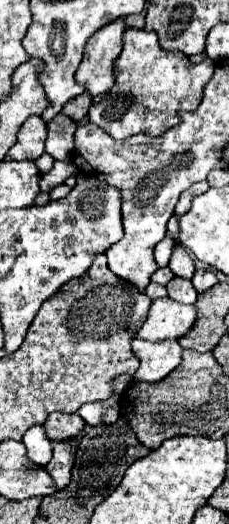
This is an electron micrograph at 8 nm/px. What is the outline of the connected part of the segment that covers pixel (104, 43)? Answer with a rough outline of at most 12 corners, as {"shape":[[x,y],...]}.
{"shape":[[120,18],[86,42],[76,80],[92,96],[114,86]]}

